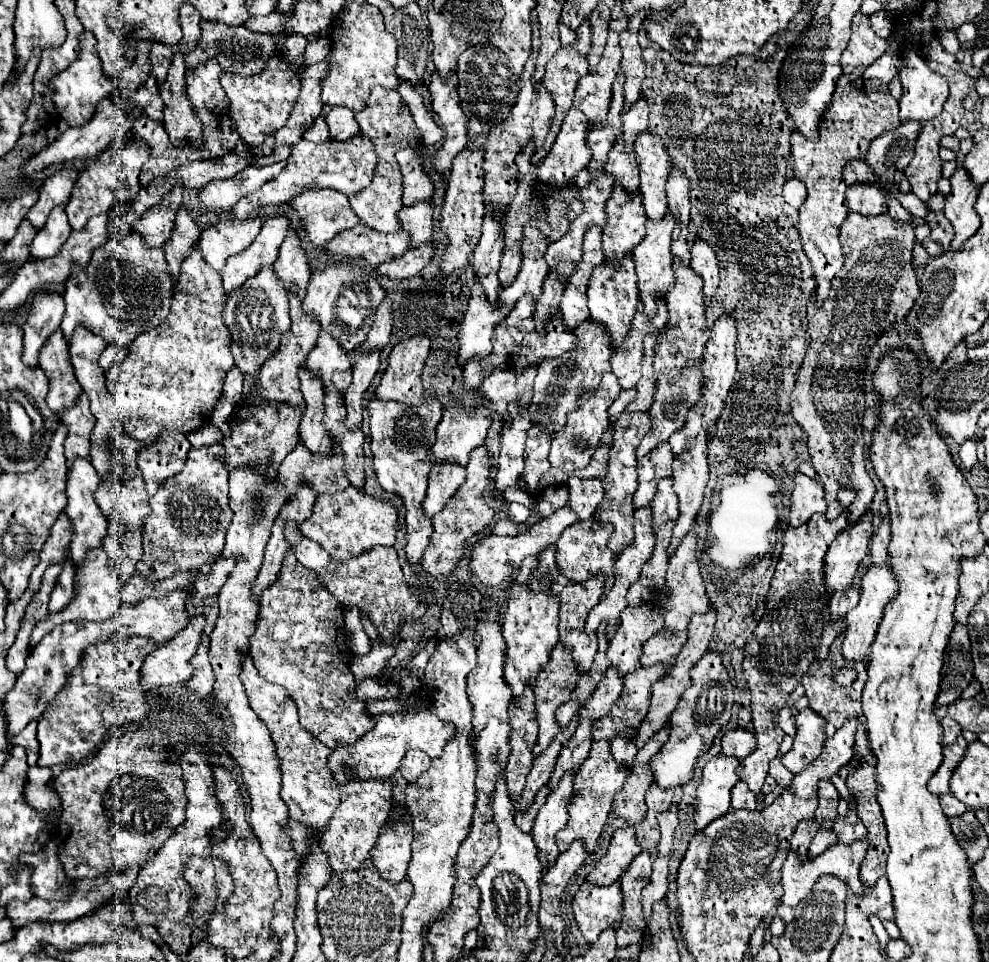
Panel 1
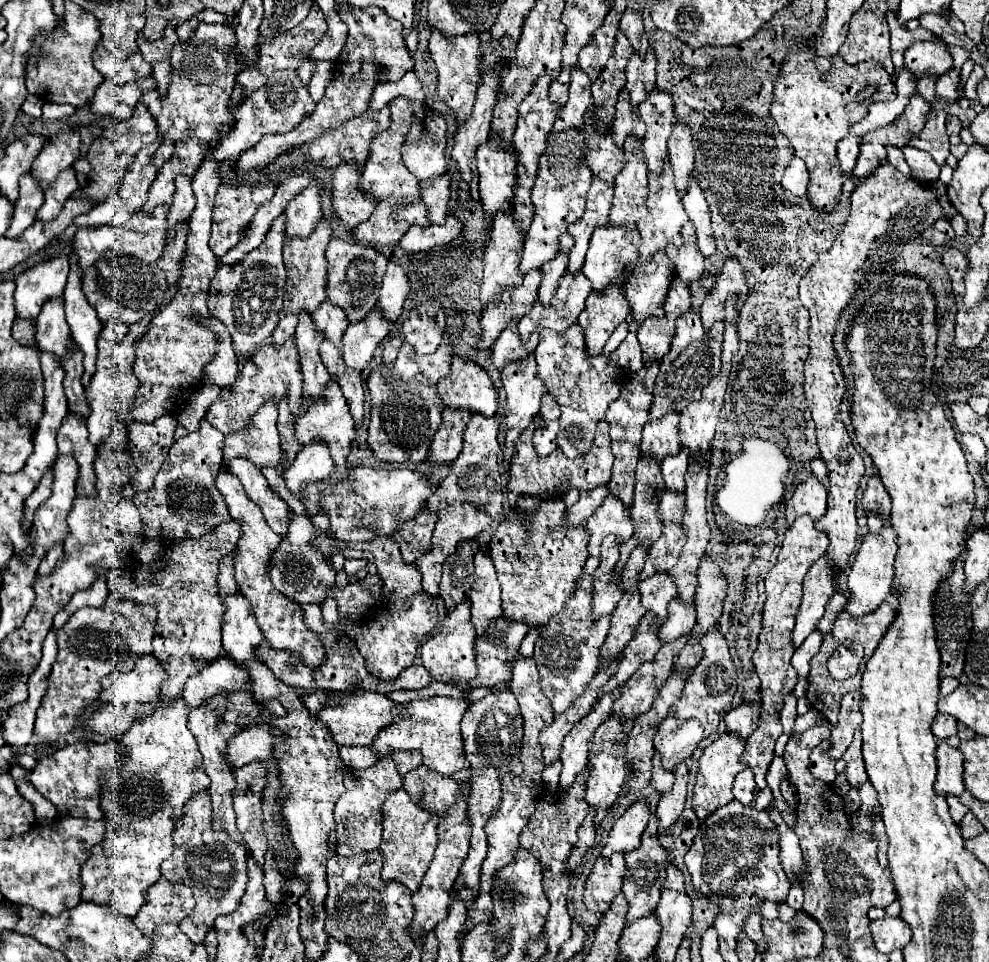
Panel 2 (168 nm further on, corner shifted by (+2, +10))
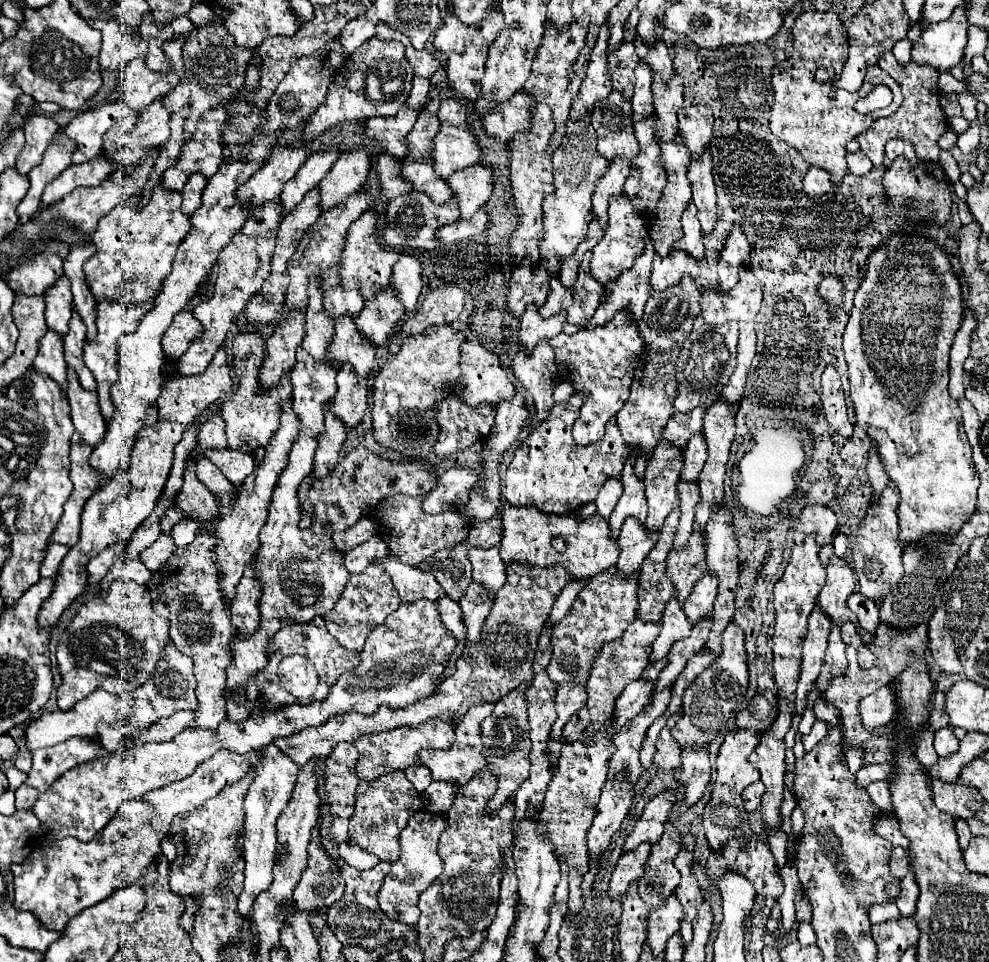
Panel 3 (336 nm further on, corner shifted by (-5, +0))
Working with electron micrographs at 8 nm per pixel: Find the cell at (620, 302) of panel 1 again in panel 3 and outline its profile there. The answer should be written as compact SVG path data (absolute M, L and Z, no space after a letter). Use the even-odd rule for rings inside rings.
M621 192L617 196L611 196L609 198L609 224L601 242L593 248L593 258L591 258L591 272L595 280L599 280L601 284L609 284L611 280L617 280L619 274L635 262L639 252L643 252L645 236L647 236L645 224L641 216L637 214L635 206L631 204L631 200L627 198L627 194Z

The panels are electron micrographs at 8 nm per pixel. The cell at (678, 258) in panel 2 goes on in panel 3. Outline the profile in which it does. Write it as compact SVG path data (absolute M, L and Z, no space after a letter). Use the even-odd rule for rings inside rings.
M689 202L689 206L683 210L681 228L683 228L683 238L673 246L685 252L691 252L691 256L695 256L697 260L703 260L703 236L701 236L701 226L699 226L693 202Z

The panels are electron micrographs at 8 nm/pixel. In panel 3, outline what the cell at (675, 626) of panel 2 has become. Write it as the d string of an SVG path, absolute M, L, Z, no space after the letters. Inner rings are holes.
M709 572L699 582L695 582L693 592L683 604L683 610L687 618L691 620L691 624L695 624L703 614L713 610L713 600L717 596L717 584L719 584L719 578Z

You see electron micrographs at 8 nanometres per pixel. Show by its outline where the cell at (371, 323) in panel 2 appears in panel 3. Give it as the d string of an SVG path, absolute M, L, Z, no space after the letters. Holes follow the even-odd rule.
M387 286L383 290L375 290L375 300L365 302L355 324L363 332L363 336L371 338L373 344L381 346L387 340L387 334L395 330L403 314L405 314L403 304L395 296L395 290Z

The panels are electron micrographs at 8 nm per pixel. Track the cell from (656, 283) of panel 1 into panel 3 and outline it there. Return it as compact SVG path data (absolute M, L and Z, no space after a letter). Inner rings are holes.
M679 134L675 140L659 142L659 144L661 144L661 152L663 152L663 164L667 170L667 186L663 188L663 196L659 198L659 204L655 206L655 212L651 212L651 216L649 216L649 234L653 238L655 252L659 256L667 256L671 246L683 236L683 232L679 228L679 220L681 220L683 208L687 208L689 198L691 198L691 186L687 180L687 164L691 164L691 154Z

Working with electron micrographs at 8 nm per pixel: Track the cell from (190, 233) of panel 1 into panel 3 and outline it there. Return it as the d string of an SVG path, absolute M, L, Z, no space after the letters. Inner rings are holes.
M195 172L195 174L189 176L185 188L181 190L181 196L183 196L181 208L183 208L183 212L187 216L191 216L199 208L199 204L201 204L201 192L203 192L205 184L207 184L207 178L201 172Z

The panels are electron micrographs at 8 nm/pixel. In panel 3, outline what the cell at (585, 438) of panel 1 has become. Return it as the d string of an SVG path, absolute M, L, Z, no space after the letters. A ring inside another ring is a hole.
M623 310L623 312L617 312L613 320L603 326L597 326L593 330L581 330L573 336L559 334L551 338L549 344L555 350L561 378L571 382L575 390L589 392L581 408L581 414L575 420L573 440L579 446L595 444L603 438L605 424L609 422L609 418L623 408L629 396L633 370L643 352L643 338L639 334L637 322L633 320L629 310Z

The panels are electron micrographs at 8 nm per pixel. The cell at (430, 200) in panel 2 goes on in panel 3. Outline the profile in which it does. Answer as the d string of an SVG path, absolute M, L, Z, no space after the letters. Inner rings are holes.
M477 162L447 178L455 196L459 196L461 218L471 218L475 210L485 206L493 192L493 166Z

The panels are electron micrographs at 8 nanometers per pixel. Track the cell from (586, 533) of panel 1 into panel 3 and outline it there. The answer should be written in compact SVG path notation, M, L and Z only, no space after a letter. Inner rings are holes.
M639 448L631 452L631 458L627 460L623 472L621 472L621 482L623 482L623 496L615 508L615 512L609 518L611 534L619 536L619 528L627 516L635 516L639 520L647 518L647 498L645 498L645 486L643 480L633 472L635 458L639 456Z

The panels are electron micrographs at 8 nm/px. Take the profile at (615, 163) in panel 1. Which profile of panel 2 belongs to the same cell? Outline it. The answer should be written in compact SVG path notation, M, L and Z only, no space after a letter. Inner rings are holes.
M622 92L618 98L618 104L616 104L616 114L614 114L614 122L612 122L614 144L618 148L622 148L624 140L630 134L634 134L636 138L642 138L640 130L644 130L644 122L640 122L640 118L636 118L636 112L630 110L628 98L624 98L624 92Z

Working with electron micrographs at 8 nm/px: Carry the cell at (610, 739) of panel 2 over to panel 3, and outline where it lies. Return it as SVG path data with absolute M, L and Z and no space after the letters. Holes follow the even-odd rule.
M667 688L663 692L657 692L653 696L653 702L635 720L627 722L613 736L613 742L615 742L617 750L615 750L615 754L609 762L609 778L613 778L617 772L629 768L629 772L631 772L629 780L637 782L637 778L643 772L643 766L639 762L639 750L641 750L643 740L645 740L647 728L655 722L655 718L659 718L665 712L665 708L669 706L669 698L671 698L671 688Z

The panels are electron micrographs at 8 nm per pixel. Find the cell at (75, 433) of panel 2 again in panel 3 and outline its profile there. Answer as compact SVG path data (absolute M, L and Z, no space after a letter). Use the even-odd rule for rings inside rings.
M67 368L67 382L67 400L71 404L71 422L75 428L71 442L87 442L95 446L103 440L105 432L105 420L95 404L95 392L85 390L71 368Z

